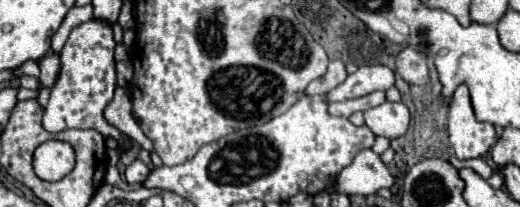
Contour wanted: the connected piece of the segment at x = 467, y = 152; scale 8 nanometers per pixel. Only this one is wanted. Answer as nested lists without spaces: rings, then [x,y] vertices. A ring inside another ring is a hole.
[[[461,84],[449,104],[449,142],[459,160],[481,158],[495,144],[493,124],[477,122],[469,104],[469,90]]]

